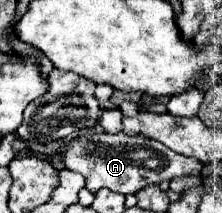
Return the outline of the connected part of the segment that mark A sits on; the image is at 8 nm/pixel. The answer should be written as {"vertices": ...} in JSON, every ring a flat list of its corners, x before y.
{"vertices":[[91,128,87,132,83,132,77,140,69,142,69,146,61,154,63,154,65,168,83,174,87,188,93,194,99,189,108,188,127,196,127,194,137,194,139,190,143,190,149,184,161,184,163,180,173,180,179,176,203,172,203,164,199,164,199,160,179,156,177,152,171,152,167,146,163,146,155,140,127,136,123,132,107,134,97,128]]}

